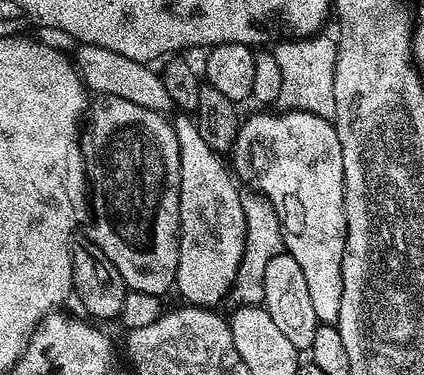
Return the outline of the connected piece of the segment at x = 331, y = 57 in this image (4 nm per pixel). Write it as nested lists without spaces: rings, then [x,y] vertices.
[[[310,36],[296,40],[282,40],[272,47],[273,59],[279,64],[283,76],[283,88],[276,100],[278,107],[295,110],[302,104],[308,104],[317,112],[325,112],[332,107],[337,43],[332,37],[330,39],[321,37]]]

